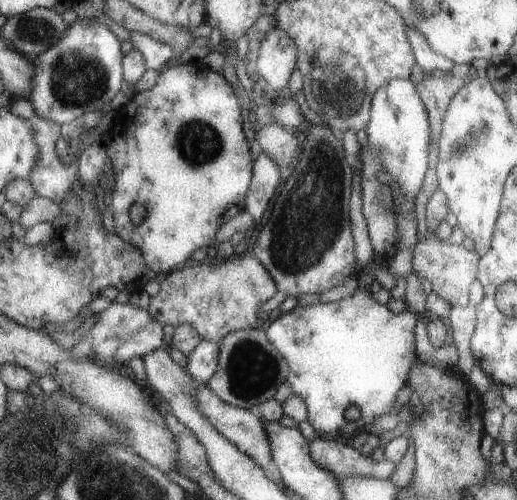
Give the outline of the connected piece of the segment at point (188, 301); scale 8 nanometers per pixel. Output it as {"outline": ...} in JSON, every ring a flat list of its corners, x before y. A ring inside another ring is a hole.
{"outline":[[239,254,216,265,204,261,185,263,160,277,158,292,149,298,146,312,162,326,186,323,195,328,201,339,219,341,231,330,263,324,257,308,274,291,273,280,260,262,251,255]]}

